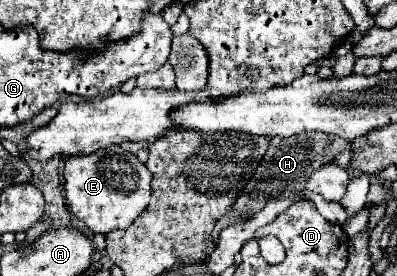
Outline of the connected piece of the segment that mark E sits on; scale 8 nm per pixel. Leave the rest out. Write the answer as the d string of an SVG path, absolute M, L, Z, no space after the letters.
M107 146L99 152L87 156L69 156L65 162L65 192L71 212L85 222L93 234L109 234L117 228L129 228L133 220L147 208L151 200L151 172L145 164L137 160L135 154L123 150L121 146Z

